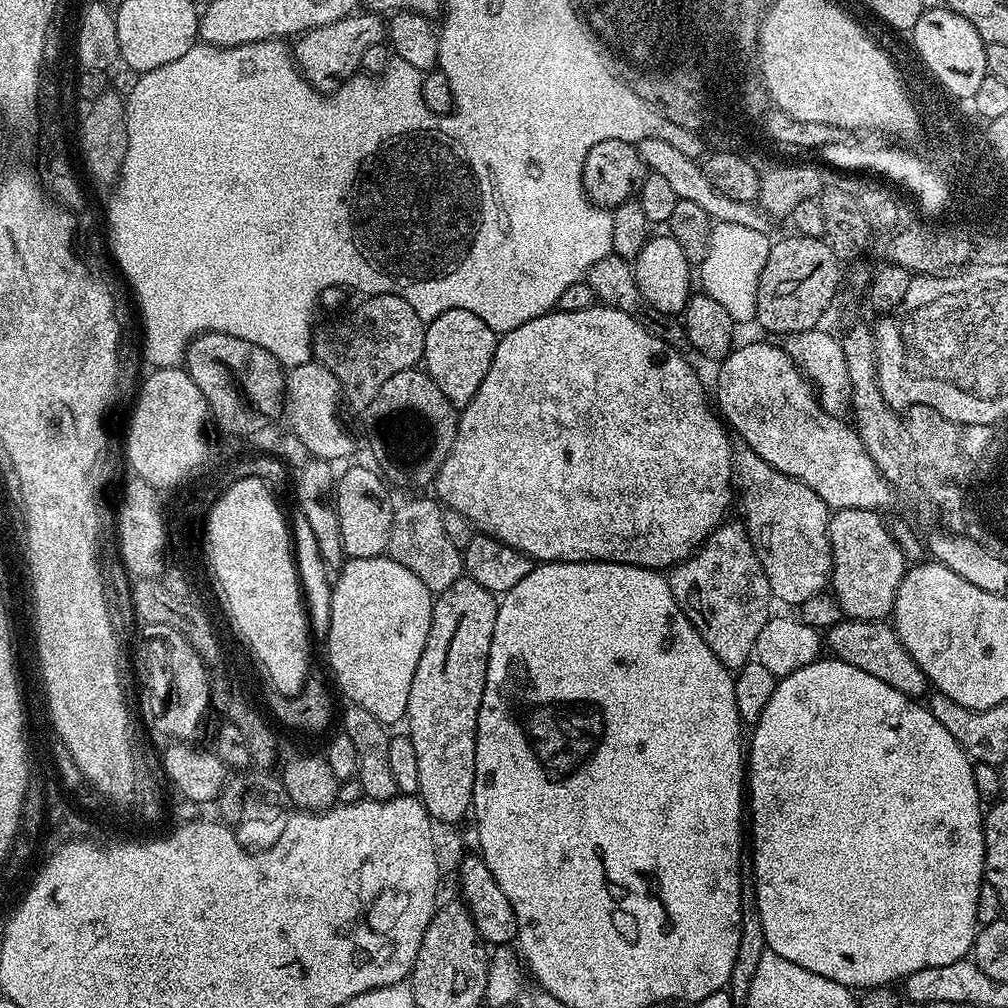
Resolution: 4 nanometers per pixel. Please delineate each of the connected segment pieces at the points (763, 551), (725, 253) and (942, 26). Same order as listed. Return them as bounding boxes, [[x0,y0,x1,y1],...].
[[732,439,832,606],[698,222,773,325],[910,6,988,98]]

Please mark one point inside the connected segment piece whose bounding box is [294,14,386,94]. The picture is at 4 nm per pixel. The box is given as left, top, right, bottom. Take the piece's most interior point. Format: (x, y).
(315, 54)

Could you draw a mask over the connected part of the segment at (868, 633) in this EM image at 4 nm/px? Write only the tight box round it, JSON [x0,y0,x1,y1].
[826,619,930,698]

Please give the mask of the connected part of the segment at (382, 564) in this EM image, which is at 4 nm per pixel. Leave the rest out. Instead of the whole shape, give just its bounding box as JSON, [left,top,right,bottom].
[326,554,434,726]

